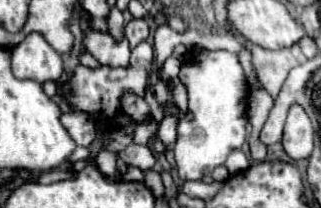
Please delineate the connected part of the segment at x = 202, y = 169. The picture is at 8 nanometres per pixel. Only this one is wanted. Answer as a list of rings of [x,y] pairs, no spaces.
[[[204,50],[200,56],[196,56],[196,64],[192,64],[192,60],[188,58],[184,62],[184,66],[180,68],[180,80],[188,90],[192,120],[184,120],[184,114],[176,112],[180,116],[178,140],[176,140],[176,148],[174,148],[176,168],[178,168],[178,176],[180,176],[182,182],[202,180],[204,176],[210,176],[216,166],[224,164],[232,150],[242,148],[242,144],[246,140],[246,124],[248,124],[248,118],[246,118],[248,88],[242,82],[244,80],[244,70],[242,70],[242,64],[238,60],[238,54],[232,54],[232,52],[226,52],[226,50],[218,50],[218,52]]]

